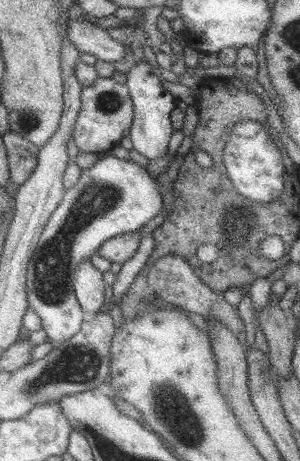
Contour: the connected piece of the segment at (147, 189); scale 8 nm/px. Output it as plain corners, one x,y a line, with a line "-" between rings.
111,153
99,159
91,168
82,170
81,176
69,189
53,211
48,223
31,256
27,266
26,289
28,296
28,308
41,317
43,330
47,340
57,348
63,342
69,340
81,330
84,323
84,311
79,305
74,290
74,279
77,265
85,259
98,253
99,248
111,238
117,235
139,231
147,222
151,222
163,206
160,184
156,182
156,176
152,175
143,165
133,162
131,159
119,159

